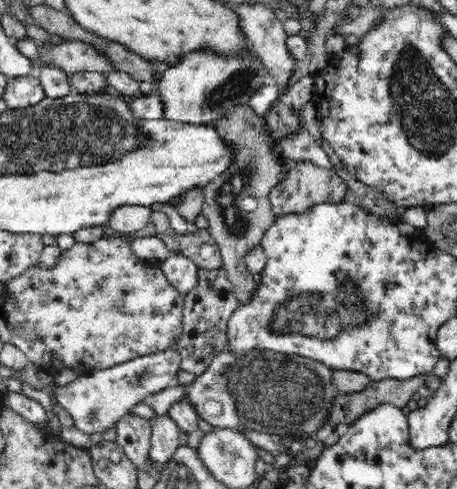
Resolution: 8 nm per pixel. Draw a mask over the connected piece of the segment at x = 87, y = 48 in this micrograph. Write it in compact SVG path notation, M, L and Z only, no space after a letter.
M81 40L37 44L39 65L56 66L72 75L80 72L108 73L117 70L106 54Z

